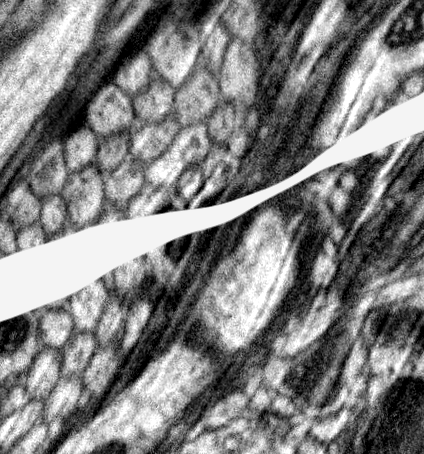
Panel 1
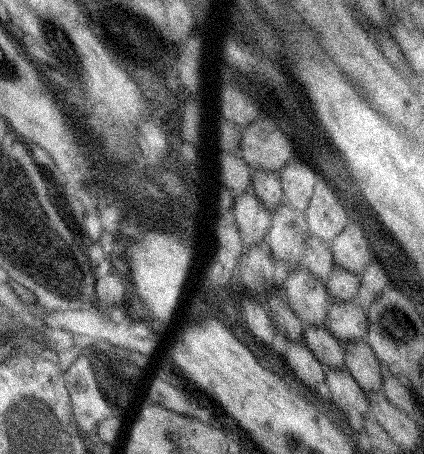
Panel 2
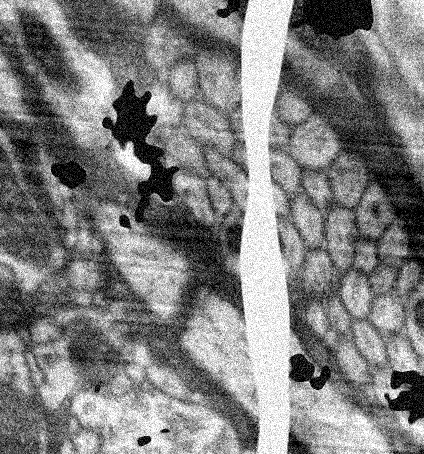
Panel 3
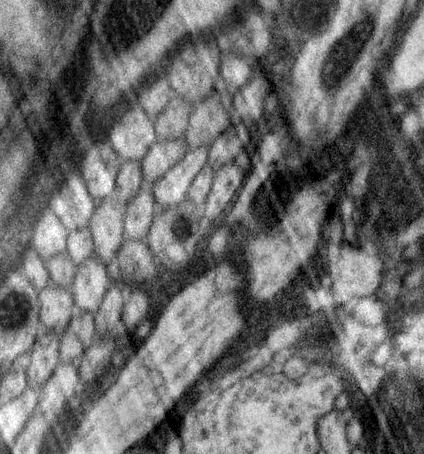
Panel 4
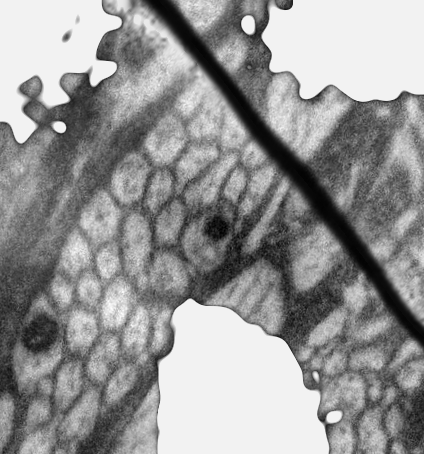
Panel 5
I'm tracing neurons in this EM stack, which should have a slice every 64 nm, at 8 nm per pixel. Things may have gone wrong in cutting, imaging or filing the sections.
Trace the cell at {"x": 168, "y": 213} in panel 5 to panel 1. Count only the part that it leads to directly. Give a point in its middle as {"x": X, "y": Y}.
{"x": 129, "y": 180}

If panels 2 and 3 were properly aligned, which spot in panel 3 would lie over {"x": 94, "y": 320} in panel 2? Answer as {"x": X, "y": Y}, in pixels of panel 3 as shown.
{"x": 70, "y": 296}

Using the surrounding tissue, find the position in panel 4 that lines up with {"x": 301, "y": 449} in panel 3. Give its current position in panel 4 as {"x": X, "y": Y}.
{"x": 151, "y": 432}

